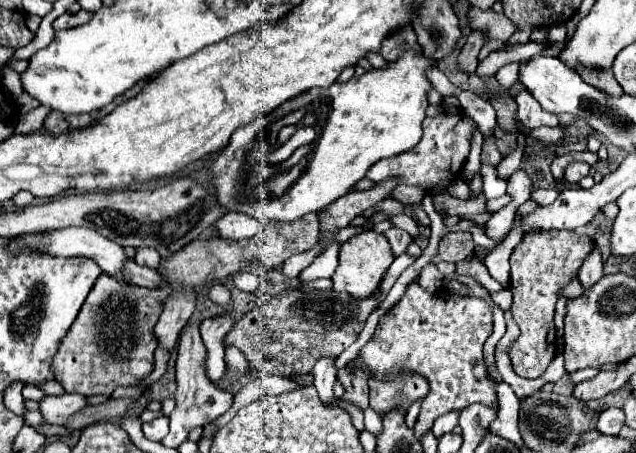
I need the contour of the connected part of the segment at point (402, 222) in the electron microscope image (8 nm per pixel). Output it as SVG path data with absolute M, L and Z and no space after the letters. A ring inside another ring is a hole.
M397 215L397 217L391 217L391 223L393 223L395 227L405 229L405 231L407 231L407 233L411 233L413 237L417 235L417 223L415 223L411 217L407 217L407 215Z

